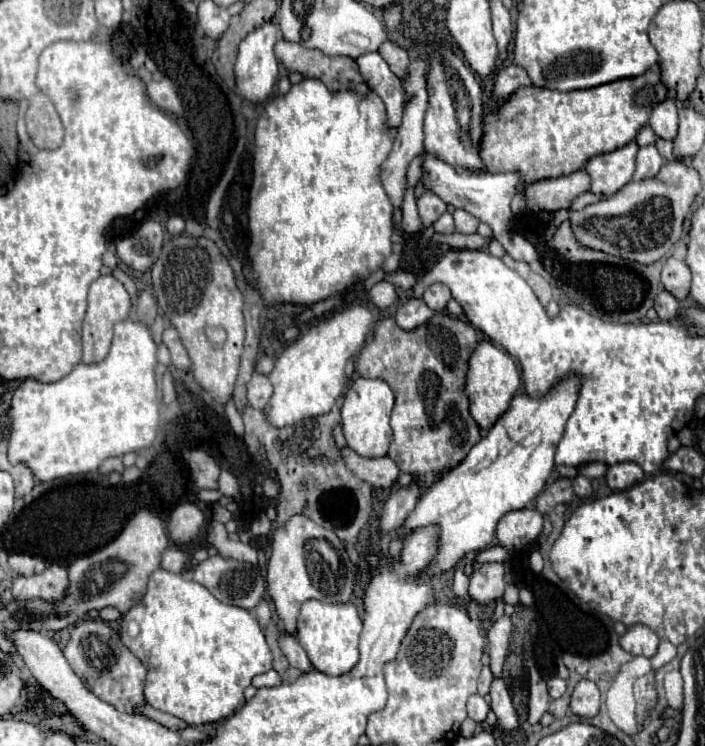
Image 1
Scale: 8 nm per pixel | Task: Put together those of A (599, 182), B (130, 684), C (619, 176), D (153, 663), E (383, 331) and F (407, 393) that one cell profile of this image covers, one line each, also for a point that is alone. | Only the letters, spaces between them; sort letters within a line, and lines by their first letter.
A C
B
D
E F

